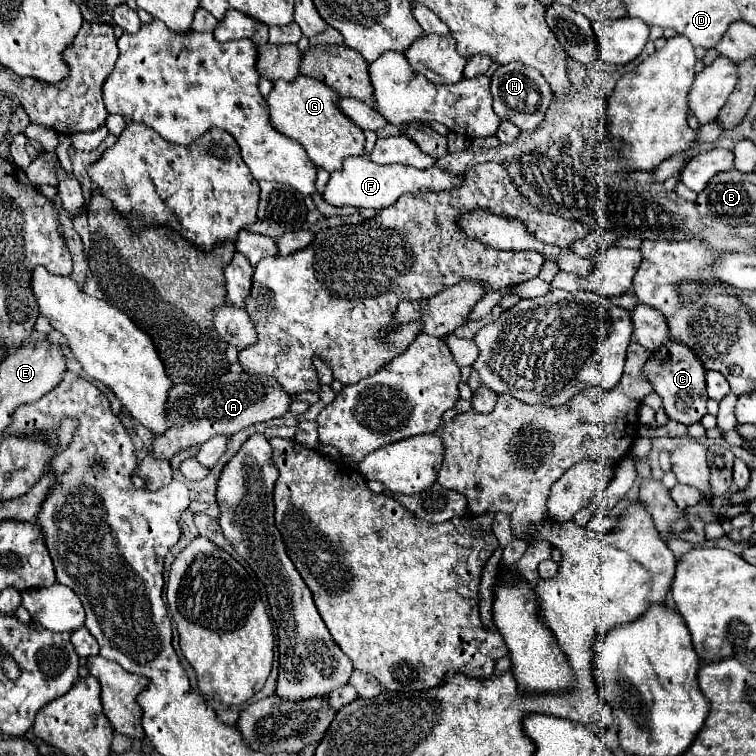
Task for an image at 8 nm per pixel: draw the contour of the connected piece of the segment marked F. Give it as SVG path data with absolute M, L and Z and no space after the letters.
M367 155L349 157L343 163L343 169L333 171L329 183L325 185L323 199L333 207L373 207L385 209L393 205L403 193L417 193L417 191L437 191L437 189L451 189L461 179L457 175L449 175L437 167L429 167L425 171L415 169L411 165L377 165Z

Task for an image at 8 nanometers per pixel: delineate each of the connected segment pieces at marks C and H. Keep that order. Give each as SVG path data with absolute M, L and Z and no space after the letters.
M671 337L657 351L653 351L643 365L643 375L649 379L653 391L663 399L663 409L667 417L683 425L693 425L701 421L701 417L707 413L705 373L707 369L695 355L695 351Z
M523 63L501 65L491 77L491 93L493 93L493 111L503 121L511 121L513 125L517 125L521 131L539 127L549 103L553 101L553 93L545 77L539 71L525 67Z

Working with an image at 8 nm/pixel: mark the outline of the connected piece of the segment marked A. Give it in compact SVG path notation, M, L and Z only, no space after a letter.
M225 373L213 383L173 385L165 403L165 417L171 421L171 427L161 435L153 435L151 457L157 461L169 461L179 451L205 443L215 435L231 437L253 423L285 415L289 403L291 395L285 395L273 379L261 379L259 375Z

